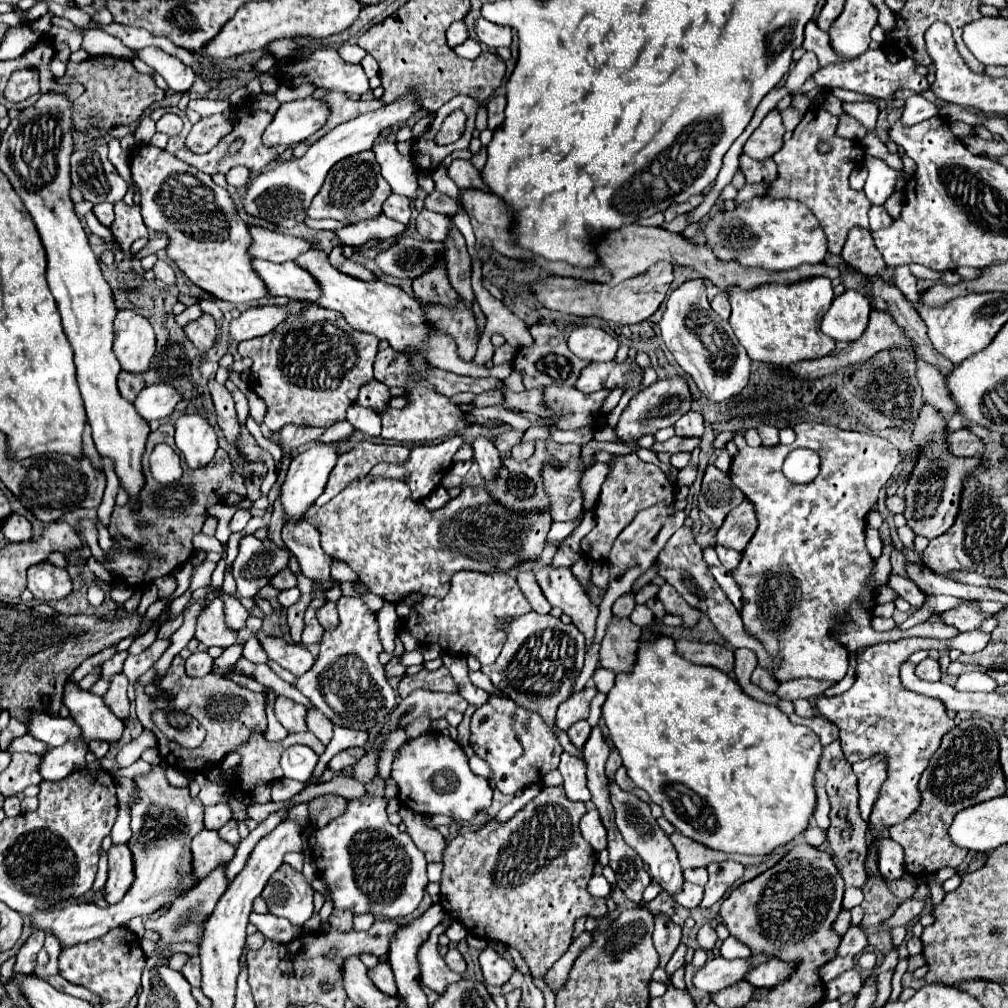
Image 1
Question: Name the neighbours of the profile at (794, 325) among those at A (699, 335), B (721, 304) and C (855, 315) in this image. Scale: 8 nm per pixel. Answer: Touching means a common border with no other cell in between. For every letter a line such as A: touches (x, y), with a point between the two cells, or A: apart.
A: touches (738, 340)
B: touches (729, 303)
C: touches (820, 320)

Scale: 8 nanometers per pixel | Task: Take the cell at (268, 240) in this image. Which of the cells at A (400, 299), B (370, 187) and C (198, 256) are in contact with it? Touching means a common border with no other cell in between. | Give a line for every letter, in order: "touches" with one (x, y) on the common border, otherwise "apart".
A: touches (301, 254)
B: apart
C: touches (249, 243)

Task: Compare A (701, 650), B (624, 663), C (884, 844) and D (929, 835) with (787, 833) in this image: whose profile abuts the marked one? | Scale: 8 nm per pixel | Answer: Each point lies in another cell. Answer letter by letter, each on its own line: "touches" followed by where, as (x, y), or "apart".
A: touches (699, 664)
B: touches (634, 662)
C: apart
D: apart

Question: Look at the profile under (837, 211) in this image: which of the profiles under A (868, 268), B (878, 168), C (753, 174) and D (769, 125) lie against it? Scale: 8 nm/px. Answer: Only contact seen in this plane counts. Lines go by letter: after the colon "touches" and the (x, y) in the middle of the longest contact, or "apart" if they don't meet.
A: touches (848, 234)
B: touches (867, 197)
C: touches (776, 169)
D: touches (777, 150)

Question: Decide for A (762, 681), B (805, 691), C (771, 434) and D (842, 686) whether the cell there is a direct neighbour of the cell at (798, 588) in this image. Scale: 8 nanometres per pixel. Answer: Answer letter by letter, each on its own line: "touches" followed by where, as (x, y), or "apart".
A: touches (772, 676)
B: touches (808, 676)
C: touches (769, 445)
D: touches (844, 675)

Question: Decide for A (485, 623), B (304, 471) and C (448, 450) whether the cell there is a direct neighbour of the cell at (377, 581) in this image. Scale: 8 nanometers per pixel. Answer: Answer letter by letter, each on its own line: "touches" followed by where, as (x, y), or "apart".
A: touches (455, 573)
B: touches (307, 510)
C: touches (402, 481)

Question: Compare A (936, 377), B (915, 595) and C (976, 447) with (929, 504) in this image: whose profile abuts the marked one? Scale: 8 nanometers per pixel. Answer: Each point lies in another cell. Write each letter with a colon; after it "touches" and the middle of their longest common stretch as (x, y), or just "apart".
A: touches (935, 408)
B: apart
C: touches (956, 454)

